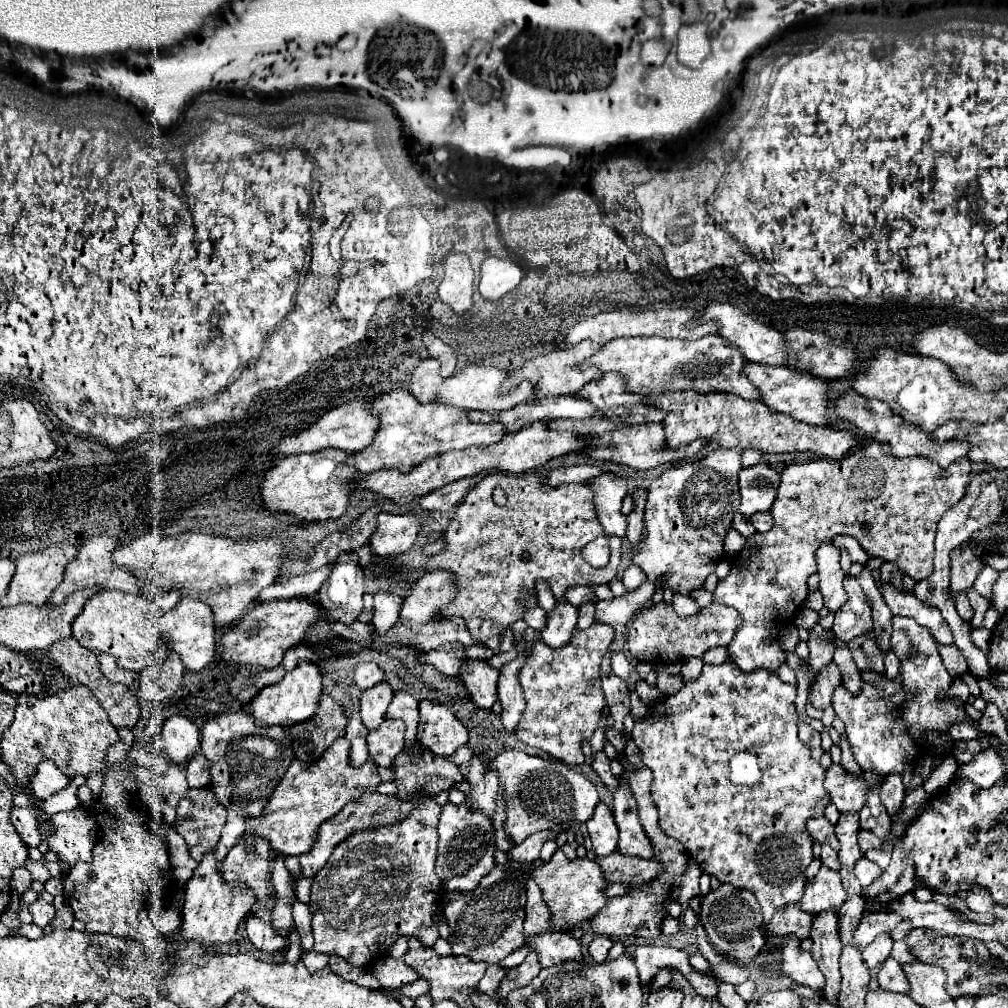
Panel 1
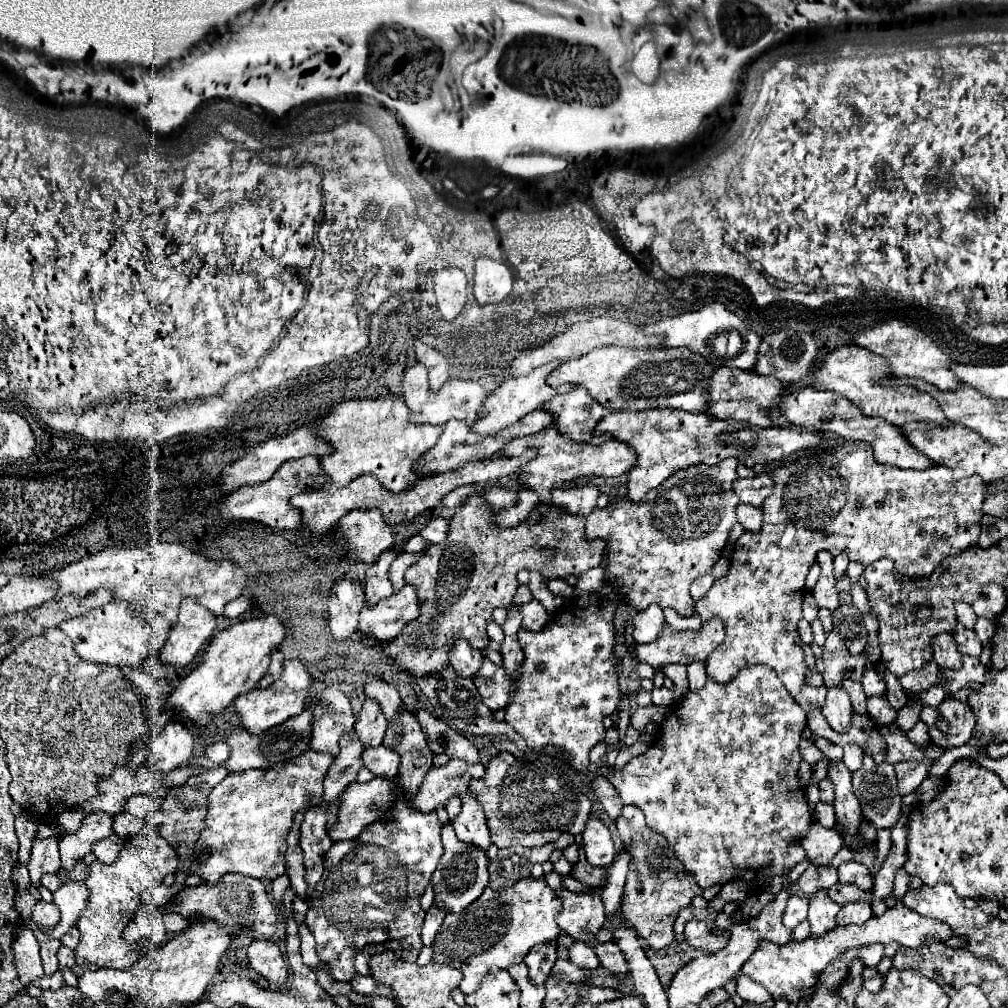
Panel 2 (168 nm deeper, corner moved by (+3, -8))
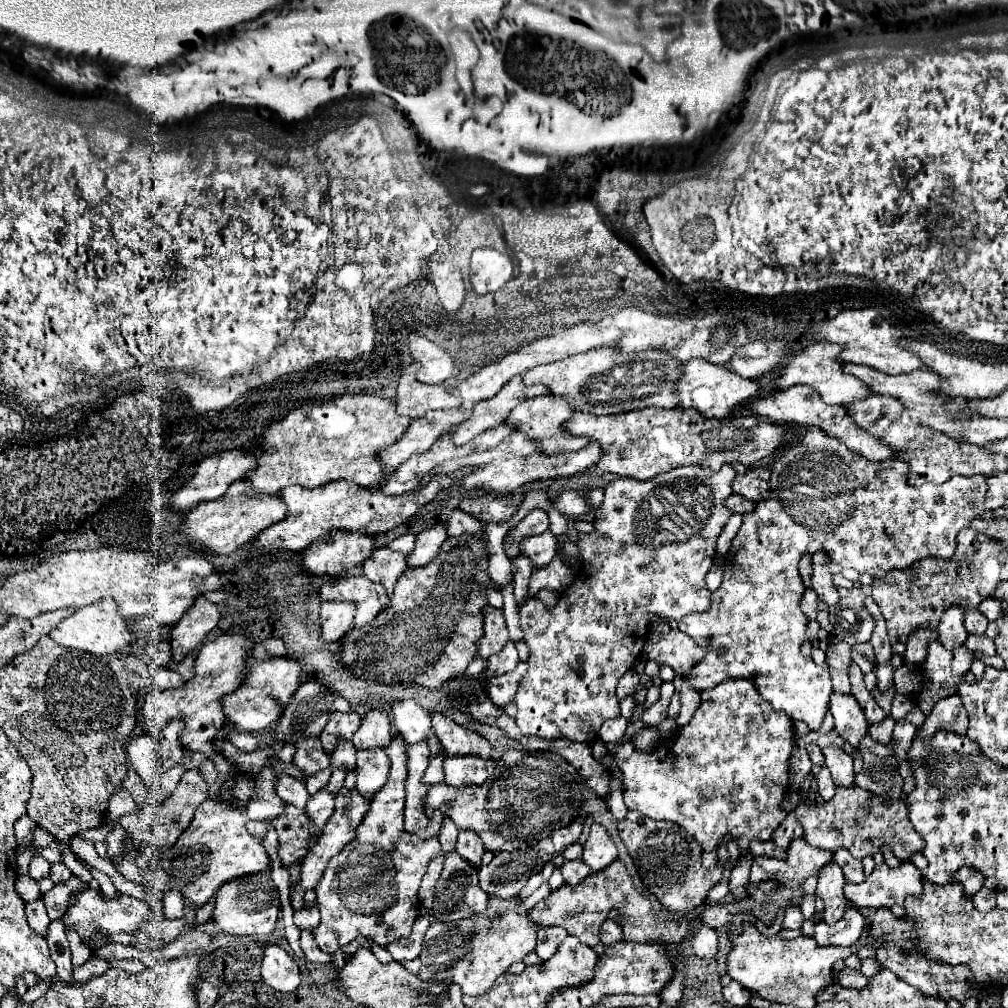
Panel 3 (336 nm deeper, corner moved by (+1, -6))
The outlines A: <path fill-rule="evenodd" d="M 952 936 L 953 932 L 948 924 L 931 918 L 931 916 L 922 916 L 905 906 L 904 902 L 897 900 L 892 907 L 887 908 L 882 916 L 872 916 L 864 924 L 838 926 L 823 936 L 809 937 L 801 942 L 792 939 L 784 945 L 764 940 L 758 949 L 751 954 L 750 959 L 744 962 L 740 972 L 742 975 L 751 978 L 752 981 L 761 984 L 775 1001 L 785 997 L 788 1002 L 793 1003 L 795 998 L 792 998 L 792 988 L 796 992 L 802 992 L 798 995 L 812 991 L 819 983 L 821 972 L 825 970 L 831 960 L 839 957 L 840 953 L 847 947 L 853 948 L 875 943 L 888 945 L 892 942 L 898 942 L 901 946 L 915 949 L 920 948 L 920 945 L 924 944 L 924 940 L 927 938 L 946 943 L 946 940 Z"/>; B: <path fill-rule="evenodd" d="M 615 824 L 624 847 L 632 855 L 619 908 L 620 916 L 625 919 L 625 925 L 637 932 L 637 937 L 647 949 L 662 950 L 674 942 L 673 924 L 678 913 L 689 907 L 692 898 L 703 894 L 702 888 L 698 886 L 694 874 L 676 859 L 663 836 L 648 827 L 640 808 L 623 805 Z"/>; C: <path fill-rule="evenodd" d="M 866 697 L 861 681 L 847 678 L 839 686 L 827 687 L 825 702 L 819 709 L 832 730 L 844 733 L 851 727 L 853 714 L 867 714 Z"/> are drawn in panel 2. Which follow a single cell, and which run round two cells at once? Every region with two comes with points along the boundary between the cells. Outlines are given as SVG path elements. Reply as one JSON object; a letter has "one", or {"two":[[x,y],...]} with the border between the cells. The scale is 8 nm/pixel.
{"A":"one","B":"one","C":{"two":[[841,684],[849,698],[854,713]]}}

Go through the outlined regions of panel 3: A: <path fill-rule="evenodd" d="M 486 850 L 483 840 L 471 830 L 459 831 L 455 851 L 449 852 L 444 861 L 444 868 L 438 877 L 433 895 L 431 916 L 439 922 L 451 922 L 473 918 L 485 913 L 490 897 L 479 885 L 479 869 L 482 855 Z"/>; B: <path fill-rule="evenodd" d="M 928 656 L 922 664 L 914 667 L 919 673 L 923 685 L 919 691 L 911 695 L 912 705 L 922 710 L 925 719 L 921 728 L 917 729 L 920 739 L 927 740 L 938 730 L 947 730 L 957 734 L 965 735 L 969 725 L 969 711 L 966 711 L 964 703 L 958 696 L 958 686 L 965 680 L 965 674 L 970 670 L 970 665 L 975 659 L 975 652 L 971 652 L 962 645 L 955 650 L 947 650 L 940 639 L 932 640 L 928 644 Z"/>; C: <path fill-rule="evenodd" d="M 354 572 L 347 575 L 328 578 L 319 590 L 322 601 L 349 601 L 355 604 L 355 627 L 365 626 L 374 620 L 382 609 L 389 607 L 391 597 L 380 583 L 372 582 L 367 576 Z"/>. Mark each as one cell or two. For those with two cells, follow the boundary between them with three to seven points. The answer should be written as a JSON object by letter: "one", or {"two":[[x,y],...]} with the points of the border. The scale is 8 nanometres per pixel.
{"A":{"two":[[454,851],[473,868],[478,869]]},"B":{"two":[[956,694],[952,693],[942,697],[927,716]]},"C":"one"}

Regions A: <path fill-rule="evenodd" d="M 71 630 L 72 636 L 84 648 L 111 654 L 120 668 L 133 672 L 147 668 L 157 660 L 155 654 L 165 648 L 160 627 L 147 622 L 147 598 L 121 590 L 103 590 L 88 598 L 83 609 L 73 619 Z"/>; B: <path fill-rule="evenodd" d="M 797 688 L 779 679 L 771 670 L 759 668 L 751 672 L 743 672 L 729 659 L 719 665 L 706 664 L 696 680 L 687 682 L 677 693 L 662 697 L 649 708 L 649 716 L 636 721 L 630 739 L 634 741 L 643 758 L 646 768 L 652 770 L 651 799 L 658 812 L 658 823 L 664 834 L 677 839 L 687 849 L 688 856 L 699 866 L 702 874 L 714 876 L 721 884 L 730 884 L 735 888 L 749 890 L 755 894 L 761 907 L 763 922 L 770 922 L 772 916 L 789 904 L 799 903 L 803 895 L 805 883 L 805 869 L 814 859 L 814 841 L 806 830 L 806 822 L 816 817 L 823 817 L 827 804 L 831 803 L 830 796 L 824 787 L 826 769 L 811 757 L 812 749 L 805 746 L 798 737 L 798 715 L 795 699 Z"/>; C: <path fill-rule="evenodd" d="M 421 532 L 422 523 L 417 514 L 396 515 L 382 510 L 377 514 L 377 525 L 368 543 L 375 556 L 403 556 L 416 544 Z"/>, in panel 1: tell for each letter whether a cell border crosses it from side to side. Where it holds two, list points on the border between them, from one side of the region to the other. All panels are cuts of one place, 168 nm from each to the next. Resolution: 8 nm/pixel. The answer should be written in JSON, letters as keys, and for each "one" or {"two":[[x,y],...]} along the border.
{"A":"one","B":"one","C":"one"}

